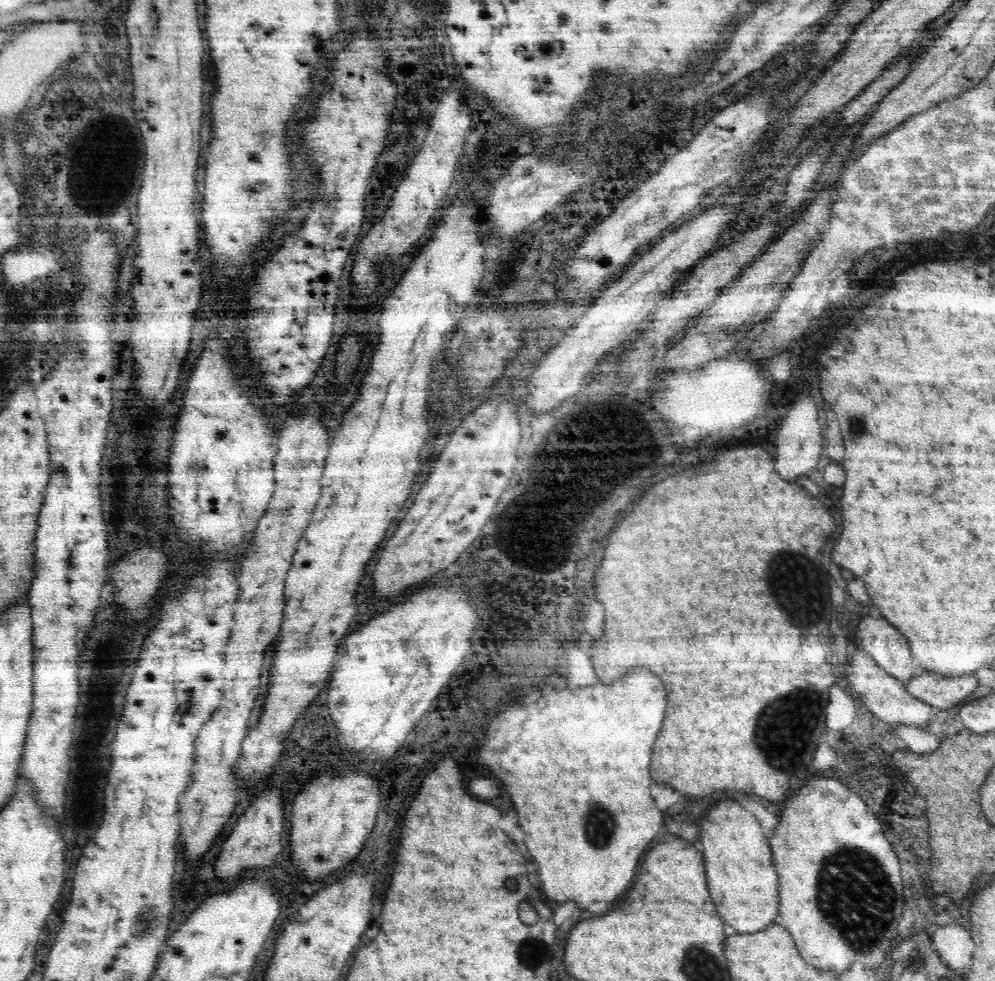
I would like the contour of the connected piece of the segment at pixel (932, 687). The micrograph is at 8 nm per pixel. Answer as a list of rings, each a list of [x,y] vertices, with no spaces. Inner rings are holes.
[[[923,670],[922,674],[910,678],[905,687],[914,698],[946,712],[968,698],[978,685],[978,672],[962,676],[940,676]]]

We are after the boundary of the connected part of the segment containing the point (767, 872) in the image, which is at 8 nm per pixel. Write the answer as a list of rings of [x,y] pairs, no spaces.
[[[722,800],[708,810],[700,832],[708,888],[722,920],[740,934],[754,934],[768,928],[779,914],[778,873],[770,843],[758,820],[738,802]]]

